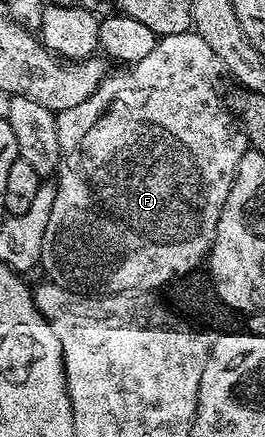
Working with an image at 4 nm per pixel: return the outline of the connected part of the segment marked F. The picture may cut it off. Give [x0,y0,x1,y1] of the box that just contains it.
[40,31,248,295]

